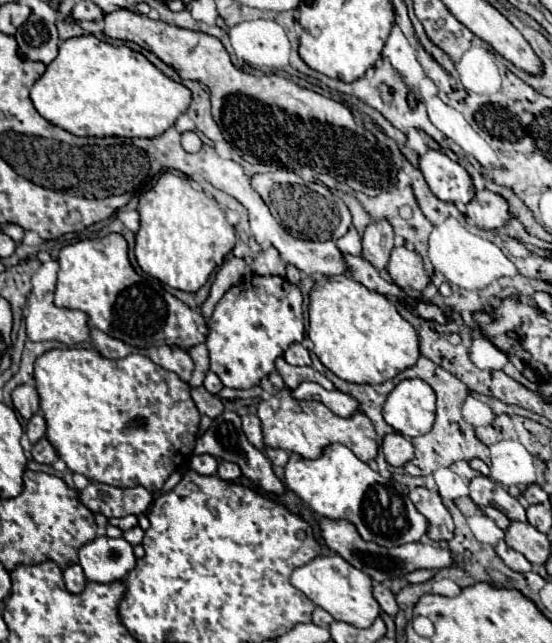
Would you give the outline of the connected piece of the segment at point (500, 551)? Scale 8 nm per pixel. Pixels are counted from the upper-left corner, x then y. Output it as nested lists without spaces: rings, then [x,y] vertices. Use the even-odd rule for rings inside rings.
[[[498,541],[496,547],[494,547],[494,551],[496,551],[496,555],[498,555],[512,571],[518,571],[518,573],[528,573],[528,571],[532,571],[530,561],[528,561],[522,553],[510,549],[504,541]]]

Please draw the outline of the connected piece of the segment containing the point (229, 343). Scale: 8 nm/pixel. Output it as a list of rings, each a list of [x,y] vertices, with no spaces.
[[[250,275],[244,283],[232,287],[216,305],[214,315],[208,319],[208,339],[206,347],[210,351],[210,371],[220,377],[224,387],[250,389],[260,383],[262,377],[276,371],[274,359],[284,355],[290,343],[304,339],[304,315],[302,315],[302,293],[300,287],[290,285],[282,277],[258,277]]]

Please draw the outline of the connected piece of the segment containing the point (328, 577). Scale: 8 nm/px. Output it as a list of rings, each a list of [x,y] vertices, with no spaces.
[[[340,555],[312,559],[310,563],[298,567],[294,571],[290,581],[314,605],[326,609],[336,621],[344,621],[354,627],[370,627],[374,623],[374,619],[380,615],[378,601],[372,595],[372,579],[364,571],[346,563]]]

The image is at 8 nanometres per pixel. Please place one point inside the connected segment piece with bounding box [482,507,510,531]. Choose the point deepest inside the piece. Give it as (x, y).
(498, 517)

